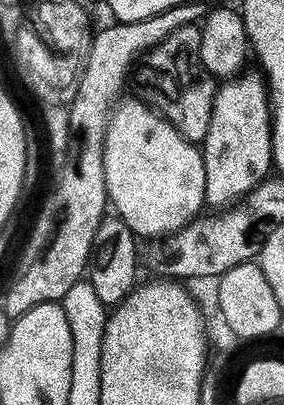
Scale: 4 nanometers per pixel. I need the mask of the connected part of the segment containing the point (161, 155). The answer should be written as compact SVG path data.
M136 97L127 99L117 102L112 114L108 116L104 138L108 201L114 211L116 207L115 214L132 230L133 235L149 235L149 240L155 241L180 231L205 210L206 169L203 167L201 148L195 142L181 136L177 128L172 127L171 123L147 103Z

